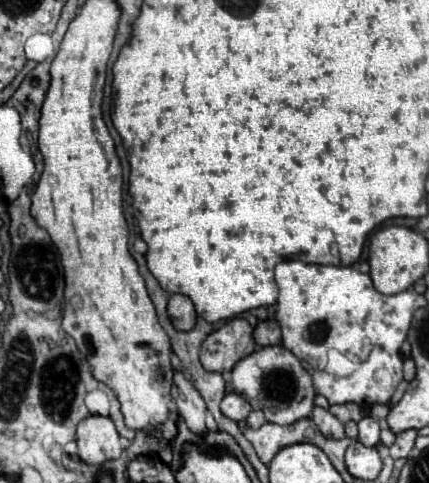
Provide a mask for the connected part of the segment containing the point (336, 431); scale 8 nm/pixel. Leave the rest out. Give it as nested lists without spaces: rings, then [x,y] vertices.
[[[315,407],[313,409],[313,421],[315,425],[319,427],[319,431],[331,439],[343,439],[345,437],[345,431],[343,431],[343,423],[333,417],[327,409],[321,409],[321,407]]]

